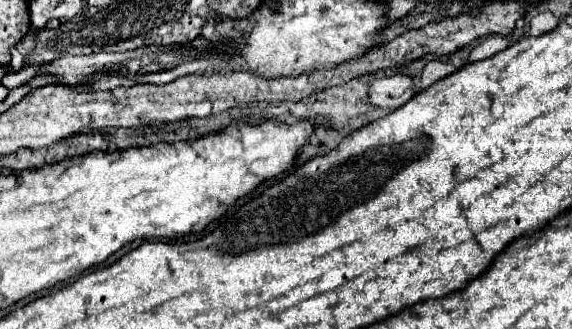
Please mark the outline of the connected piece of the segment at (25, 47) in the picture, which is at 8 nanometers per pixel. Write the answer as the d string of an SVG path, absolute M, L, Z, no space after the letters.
M32 27L31 34L27 35L22 41L20 41L16 47L18 51L25 57L31 54L36 48L38 39L36 37L37 29Z

